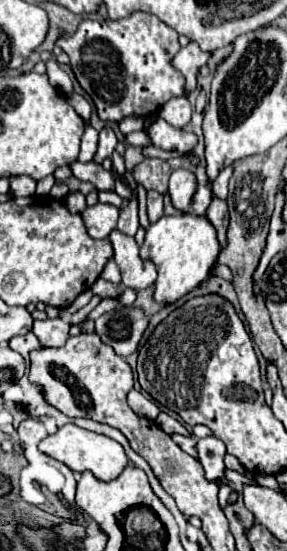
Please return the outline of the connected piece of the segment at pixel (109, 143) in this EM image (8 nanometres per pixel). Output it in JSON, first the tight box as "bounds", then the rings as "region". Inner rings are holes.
{"bounds":[94,126,118,164],"region":[[[110,126],[102,128],[102,130],[100,130],[100,144],[98,144],[98,152],[96,152],[96,156],[94,156],[94,162],[102,164],[104,158],[110,158],[110,154],[112,154],[114,148],[116,148],[116,144],[118,144],[118,138],[116,138],[114,130],[112,130]]]}

